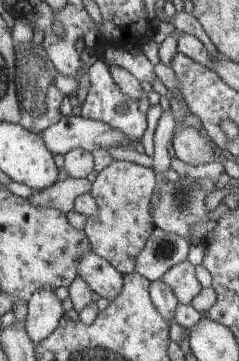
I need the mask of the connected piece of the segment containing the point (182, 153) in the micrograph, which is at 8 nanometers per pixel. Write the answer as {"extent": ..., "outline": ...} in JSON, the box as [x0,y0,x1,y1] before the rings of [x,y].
{"extent":[172,126,215,166],"outline":[[[181,126],[172,138],[173,150],[181,162],[201,166],[215,158],[211,140],[203,137],[195,127]]]}

